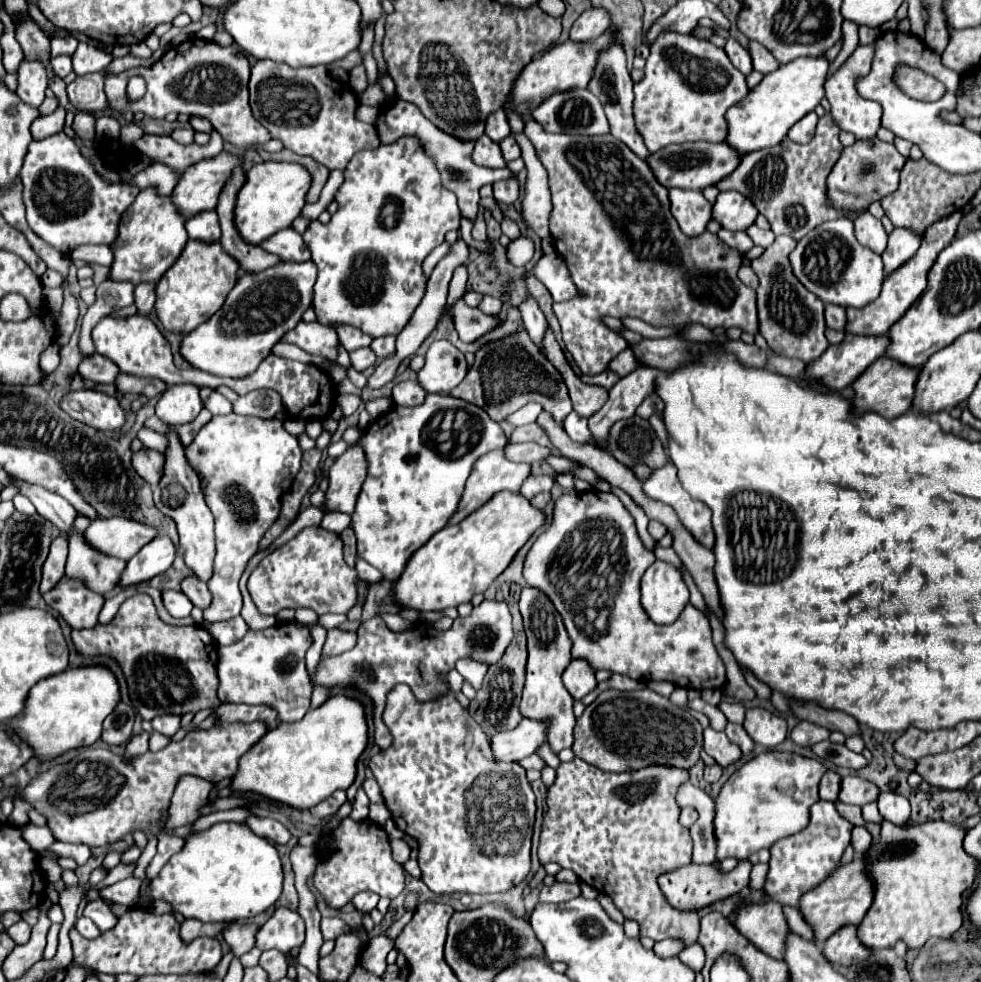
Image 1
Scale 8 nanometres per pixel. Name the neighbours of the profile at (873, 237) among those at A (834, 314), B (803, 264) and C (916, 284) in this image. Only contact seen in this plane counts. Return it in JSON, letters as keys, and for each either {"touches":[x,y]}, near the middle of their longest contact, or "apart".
{"A":"apart","B":{"touches":[860,242]},"C":"apart"}

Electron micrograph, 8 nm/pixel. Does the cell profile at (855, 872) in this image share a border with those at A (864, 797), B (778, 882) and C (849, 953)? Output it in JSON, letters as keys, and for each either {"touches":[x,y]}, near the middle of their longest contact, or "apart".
{"A":"apart","B":{"touches":[814,886]},"C":{"touches":[837,930]}}

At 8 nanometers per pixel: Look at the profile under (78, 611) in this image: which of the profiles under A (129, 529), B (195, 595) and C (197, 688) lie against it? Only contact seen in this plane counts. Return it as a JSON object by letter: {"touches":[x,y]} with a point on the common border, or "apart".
{"A":"apart","B":"apart","C":{"touches":[84,628]}}

